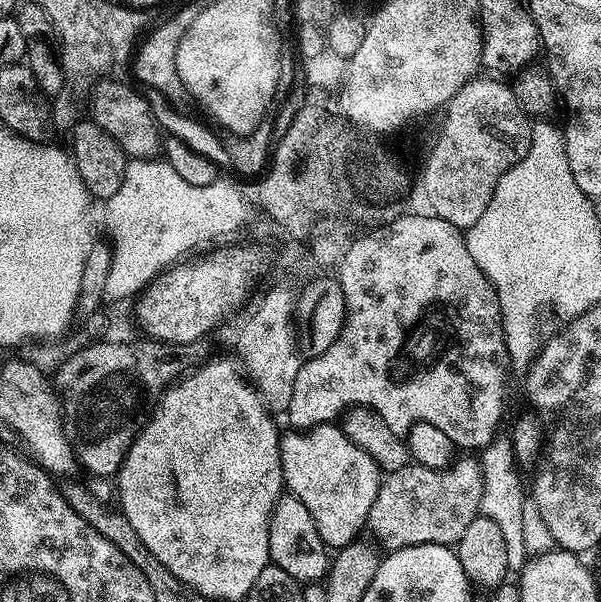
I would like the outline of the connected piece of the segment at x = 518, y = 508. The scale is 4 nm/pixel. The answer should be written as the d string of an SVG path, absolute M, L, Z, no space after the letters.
M503 432L496 434L490 444L484 446L480 451L479 459L483 474L481 504L479 505L480 515L496 521L497 528L504 535L509 568L512 573L520 573L529 558L522 535L523 506L527 498L525 488L523 492L521 480L517 474L519 464L510 435Z

